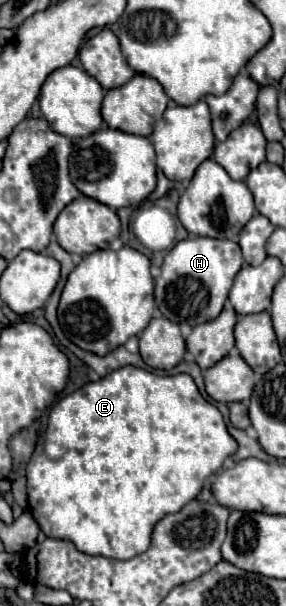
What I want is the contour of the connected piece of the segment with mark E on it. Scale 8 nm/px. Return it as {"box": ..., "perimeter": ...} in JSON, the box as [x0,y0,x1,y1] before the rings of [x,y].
{"box":[26,366,238,560],"perimeter":[[[122,366],[114,372],[110,372],[108,376],[104,376],[98,382],[90,382],[86,386],[82,386],[80,390],[64,396],[52,410],[48,416],[48,428],[46,432],[38,438],[34,454],[26,466],[26,478],[28,478],[28,508],[32,512],[32,516],[36,518],[36,522],[40,524],[40,530],[48,536],[48,538],[56,538],[56,540],[70,540],[74,542],[74,546],[88,554],[88,556],[104,556],[104,558],[118,558],[118,560],[128,560],[136,554],[142,554],[144,550],[148,550],[150,546],[150,536],[152,530],[156,526],[156,522],[160,518],[164,518],[166,514],[174,514],[178,512],[184,504],[188,504],[190,500],[194,500],[198,496],[198,492],[202,490],[202,482],[204,478],[208,478],[208,474],[214,474],[222,462],[232,456],[236,452],[238,444],[236,440],[228,434],[226,424],[222,420],[222,414],[216,406],[212,406],[210,402],[206,402],[202,398],[202,394],[198,392],[194,380],[188,374],[174,374],[174,376],[160,376],[136,366]]]}

